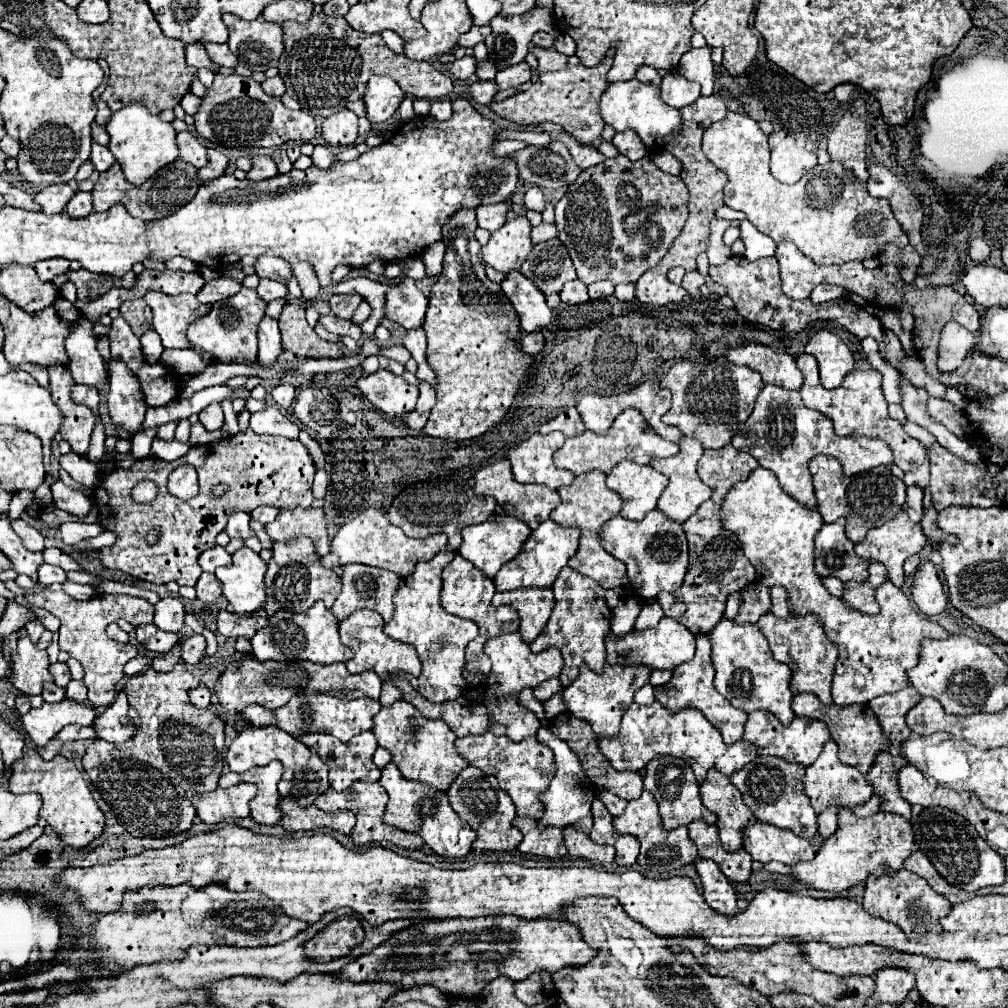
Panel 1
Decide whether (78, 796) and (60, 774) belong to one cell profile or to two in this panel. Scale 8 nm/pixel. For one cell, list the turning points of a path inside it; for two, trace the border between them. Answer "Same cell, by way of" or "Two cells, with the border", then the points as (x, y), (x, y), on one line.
Same cell, by way of (64, 785)

